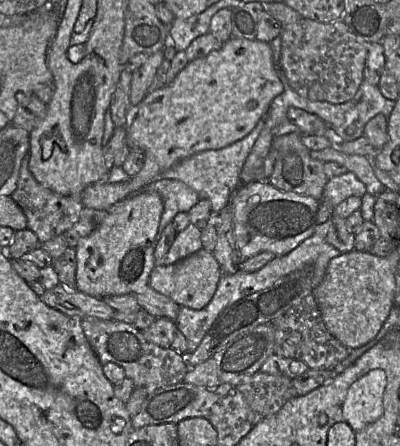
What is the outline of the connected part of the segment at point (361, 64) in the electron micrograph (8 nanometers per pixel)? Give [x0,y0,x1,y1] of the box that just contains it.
[280,18,369,104]

